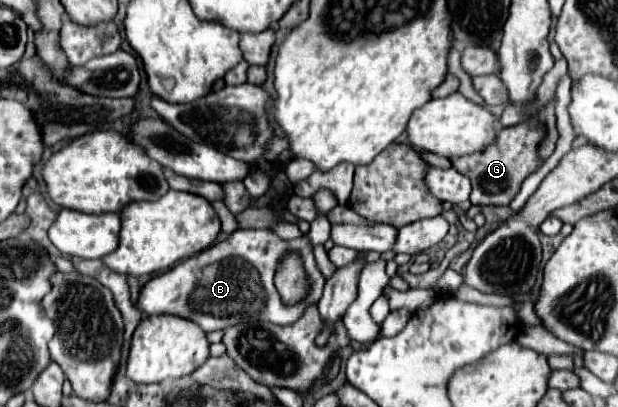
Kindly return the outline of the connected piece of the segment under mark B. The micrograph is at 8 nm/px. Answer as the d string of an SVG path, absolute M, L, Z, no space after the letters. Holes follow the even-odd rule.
M242 228L230 234L226 240L212 244L208 250L178 262L168 272L154 276L142 288L138 298L138 308L146 312L148 316L174 314L174 316L188 318L200 324L206 332L224 330L236 322L244 322L244 306L246 306L246 322L248 318L260 318L264 322L274 322L274 324L292 324L296 322L296 318L300 318L300 314L304 314L308 306L320 300L324 282L326 278L320 274L316 266L308 236L282 240L282 238L276 238L272 230L266 230L266 228L256 228L256 230ZM290 250L300 252L306 274L312 280L312 290L308 298L304 298L302 302L294 306L286 306L274 286L276 264Z

